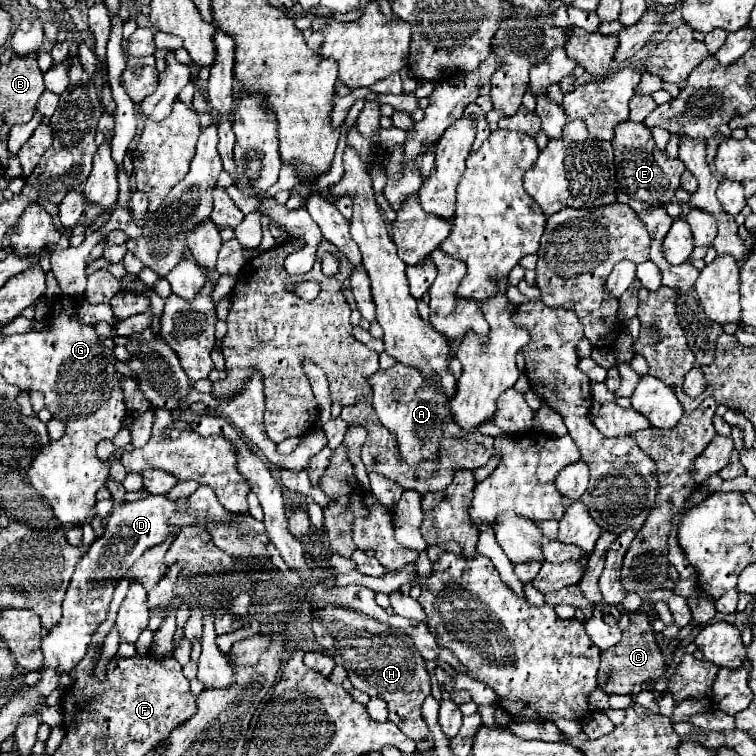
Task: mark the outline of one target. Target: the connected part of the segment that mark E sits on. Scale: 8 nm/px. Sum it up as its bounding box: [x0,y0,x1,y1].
[614,119,684,211]

